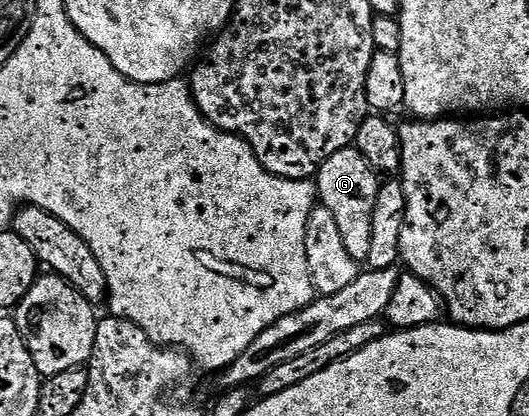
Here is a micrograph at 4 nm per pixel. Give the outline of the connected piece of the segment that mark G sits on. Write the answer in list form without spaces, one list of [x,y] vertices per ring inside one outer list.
[[[347,148],[336,152],[336,156],[328,156],[324,164],[319,166],[316,175],[318,188],[317,201],[336,220],[336,228],[340,228],[340,236],[344,236],[344,246],[348,254],[359,264],[365,263],[372,252],[372,218],[376,212],[376,198],[380,185],[380,175],[372,169],[368,160],[356,148]]]

